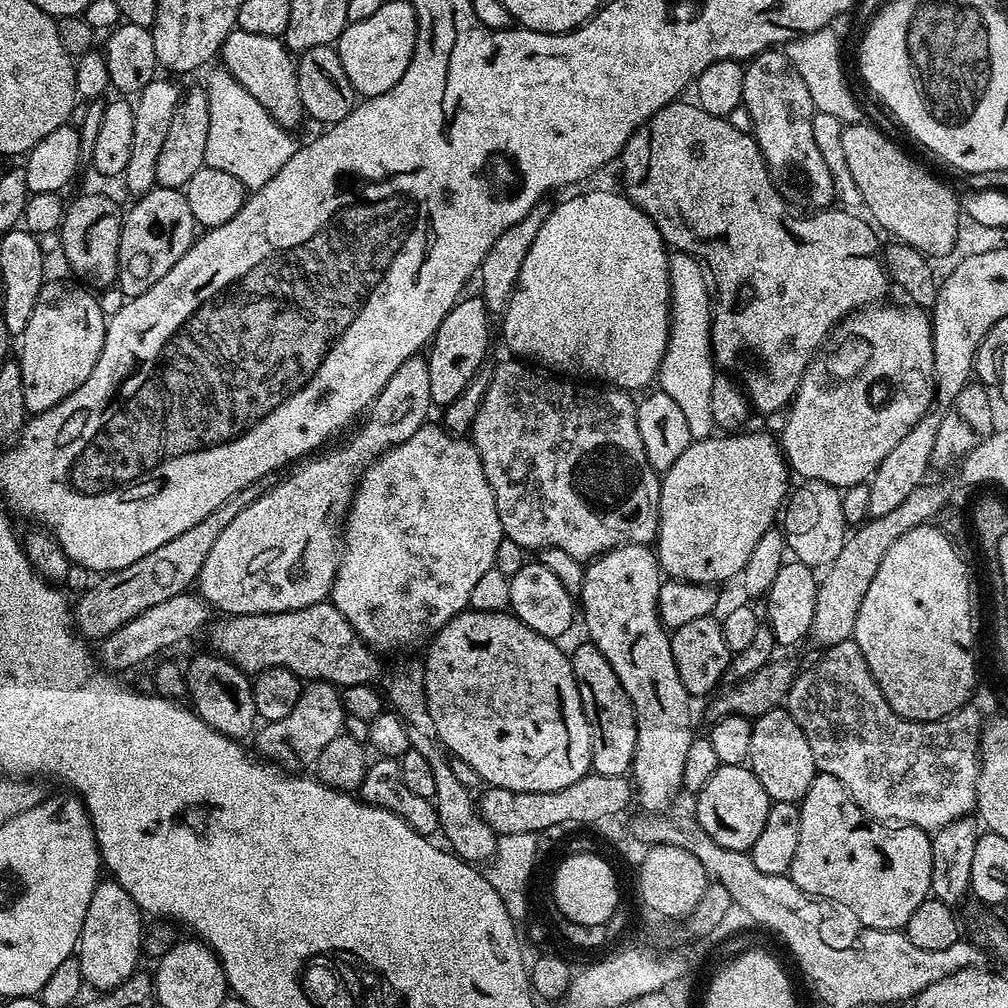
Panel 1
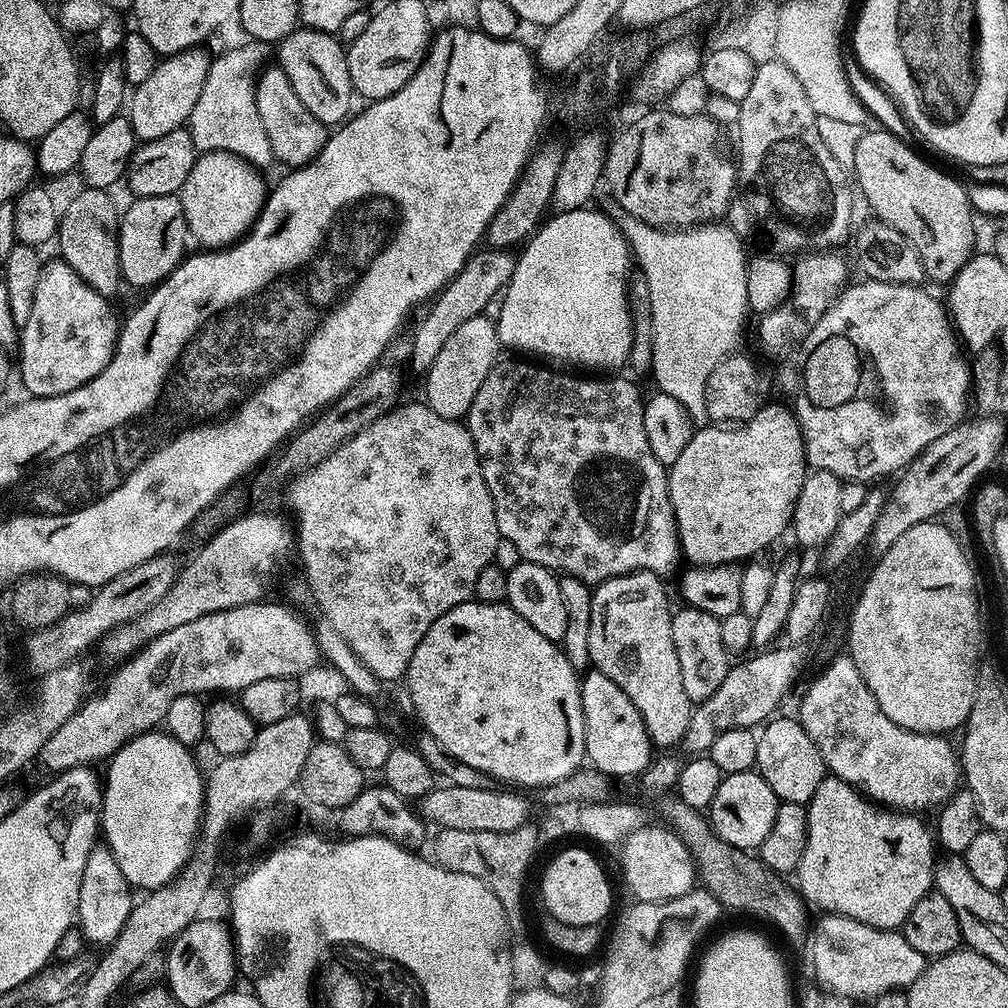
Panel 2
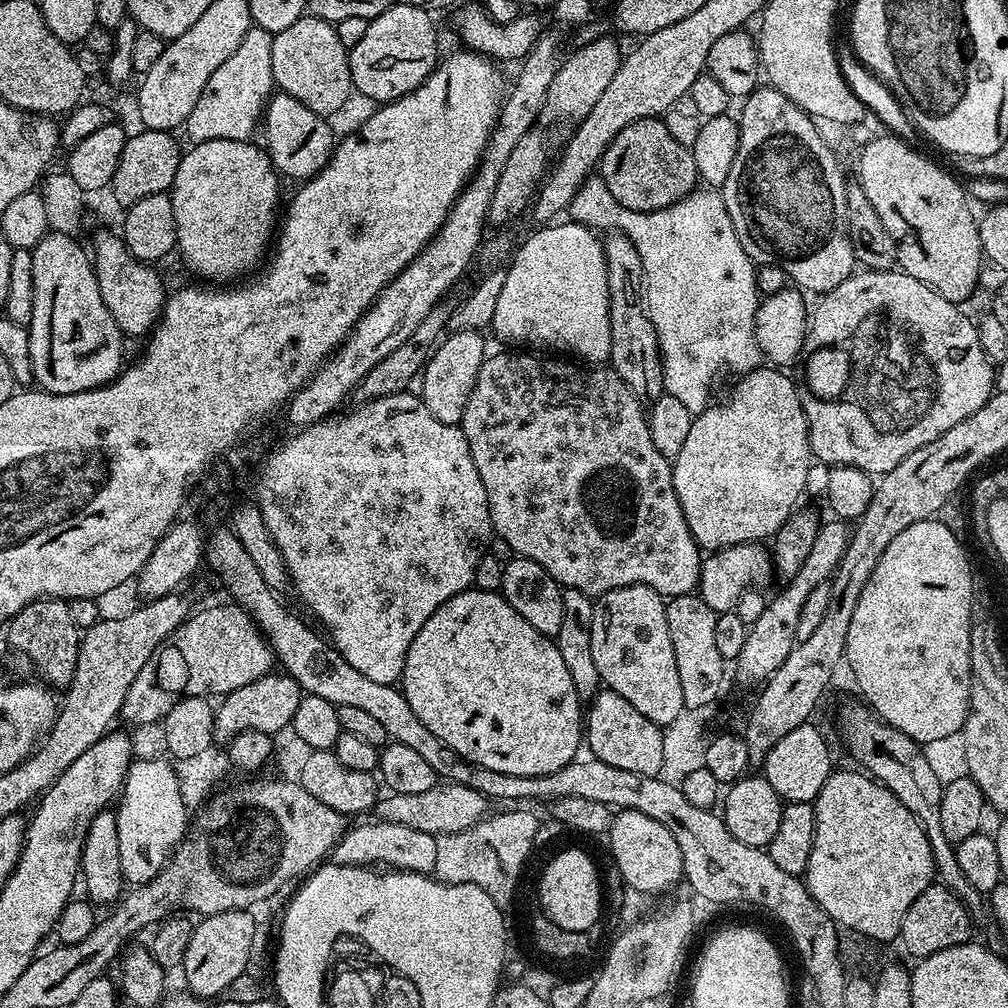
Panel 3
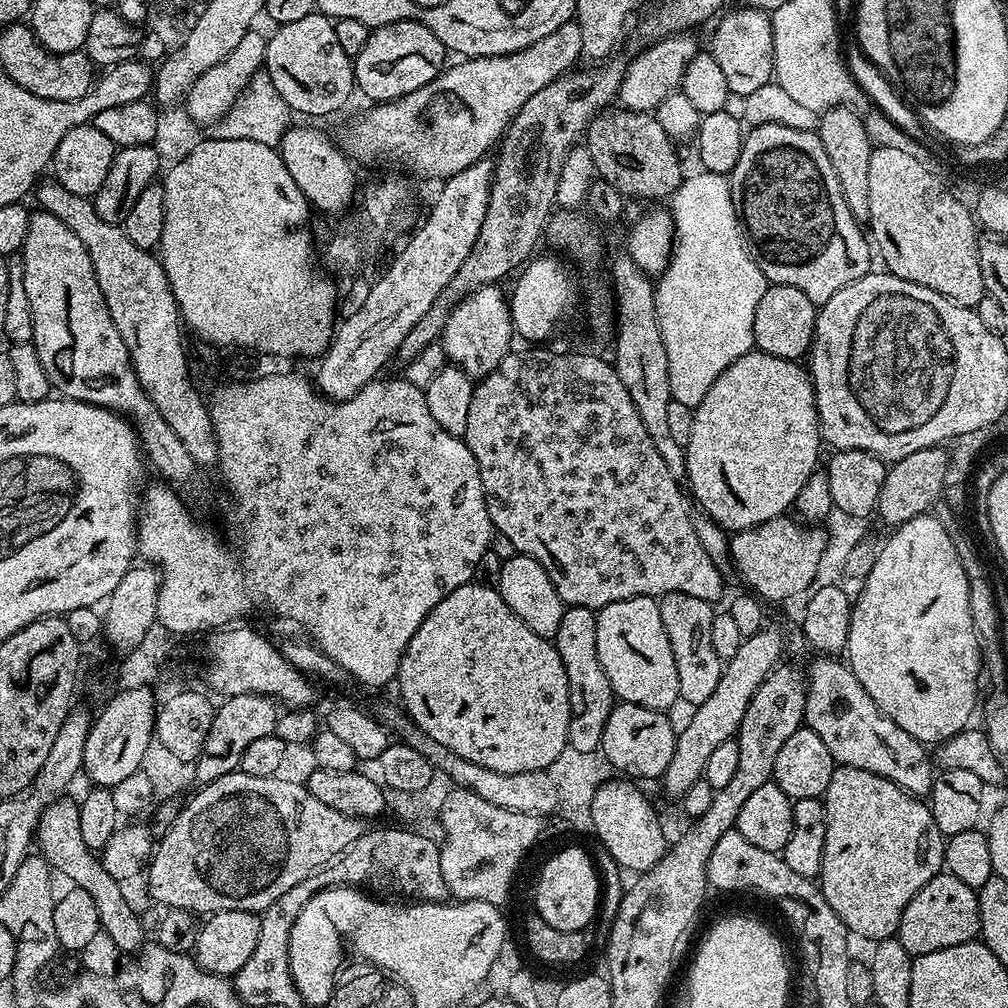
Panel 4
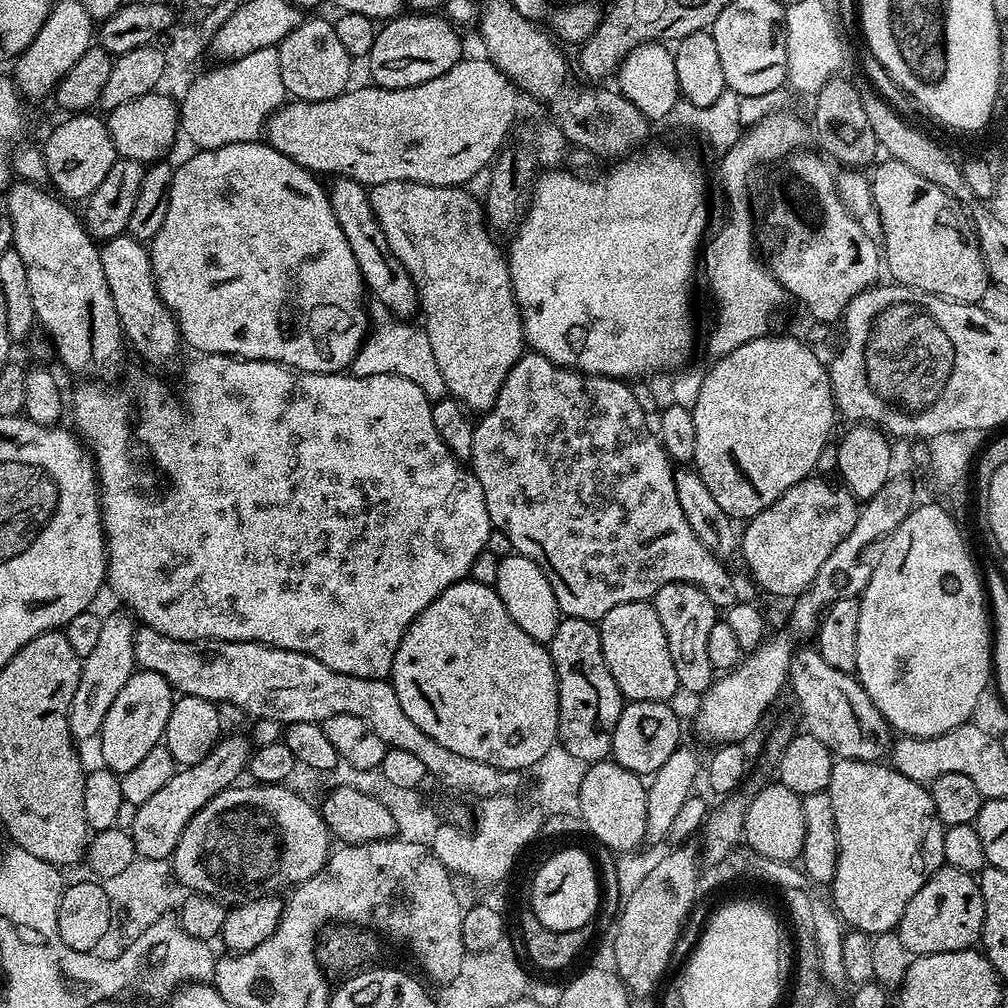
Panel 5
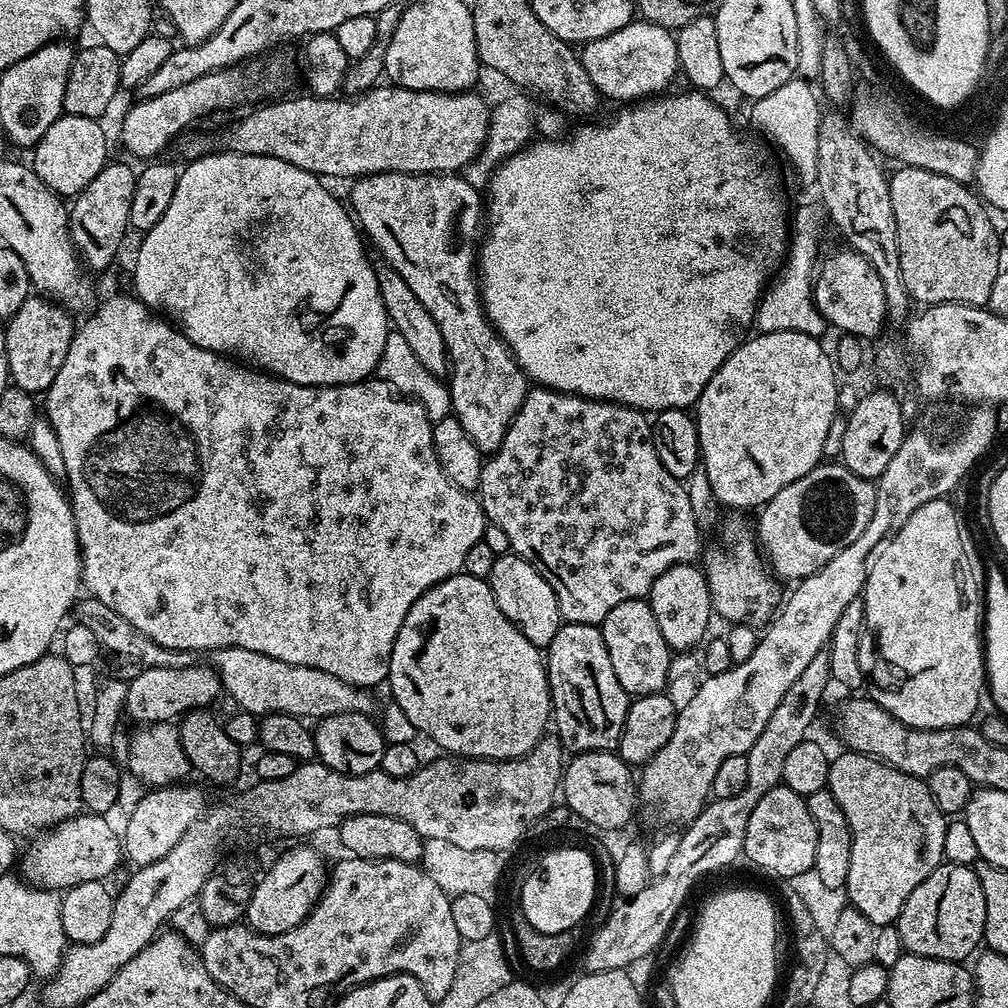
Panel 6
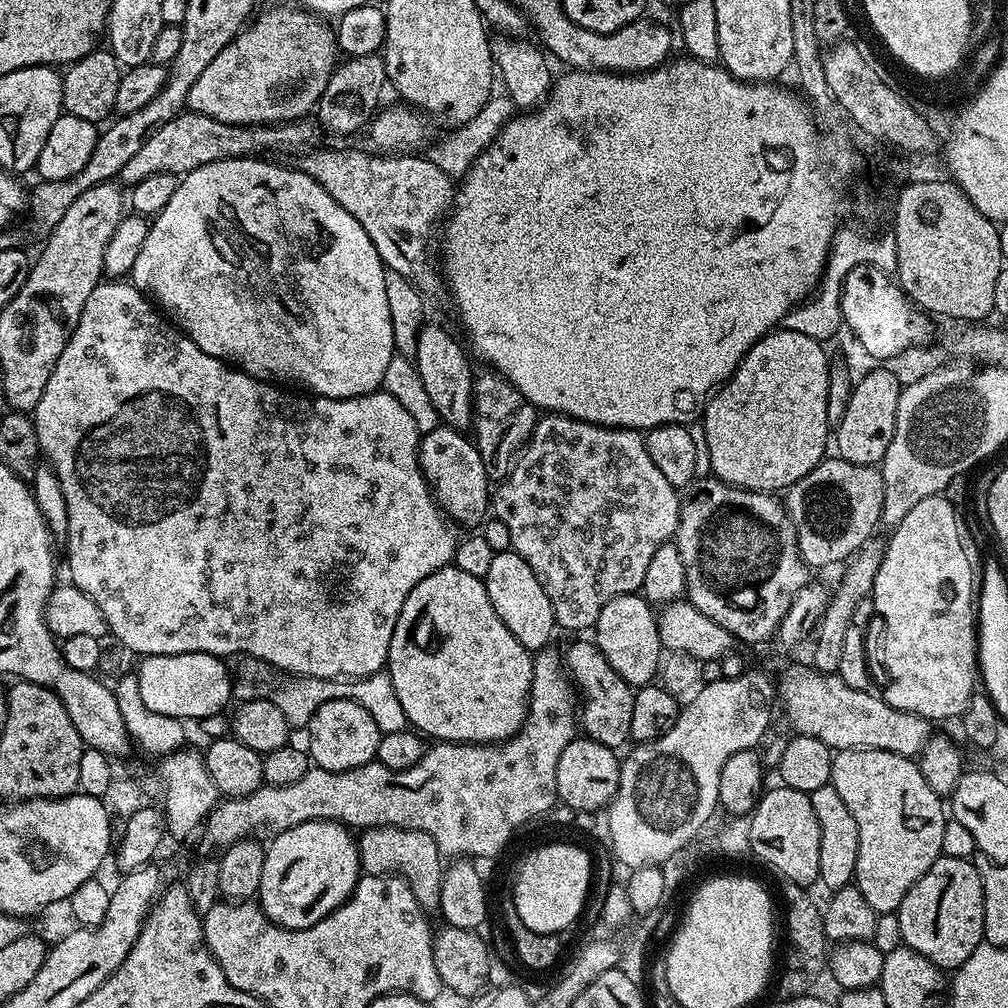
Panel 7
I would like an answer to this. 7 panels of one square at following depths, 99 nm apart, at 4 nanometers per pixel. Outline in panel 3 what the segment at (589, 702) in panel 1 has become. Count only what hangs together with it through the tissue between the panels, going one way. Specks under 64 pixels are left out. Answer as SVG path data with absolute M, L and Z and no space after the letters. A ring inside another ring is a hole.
M607 690L597 691L596 695L591 697L589 706L586 708L586 748L589 748L591 755L595 759L606 762L610 766L618 766L618 770L630 770L630 774L642 774L643 776L658 776L662 765L662 742L663 731L661 725L650 722L622 694L609 692Z

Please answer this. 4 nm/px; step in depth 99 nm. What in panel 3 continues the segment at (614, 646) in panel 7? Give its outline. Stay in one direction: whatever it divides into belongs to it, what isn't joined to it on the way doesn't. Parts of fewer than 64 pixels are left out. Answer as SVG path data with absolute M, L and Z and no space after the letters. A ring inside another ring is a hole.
M645 584L622 586L618 590L610 590L606 594L595 597L592 606L592 625L590 626L590 654L594 654L594 666L598 666L598 674L606 685L607 691L622 694L622 698L626 698L626 702L630 702L630 706L634 706L634 710L638 710L638 714L650 718L650 722L661 726L673 722L674 718L682 715L685 711L682 702L682 682L678 682L678 662L674 662L674 642L670 642L670 626L666 626L665 603L665 597L659 596L650 586Z

